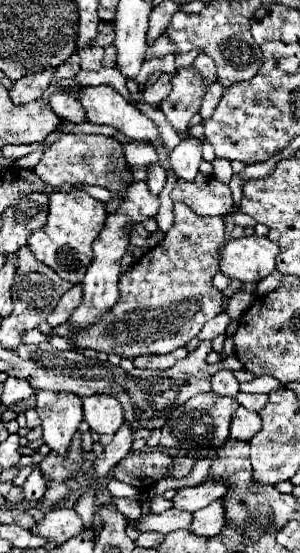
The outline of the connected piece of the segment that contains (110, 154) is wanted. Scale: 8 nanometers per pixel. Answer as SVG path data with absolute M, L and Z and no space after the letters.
M66 134L66 136L62 136L58 142L50 144L44 150L34 172L38 174L38 178L42 182L46 182L54 188L58 188L62 184L72 184L72 186L98 184L112 192L118 192L118 190L126 190L134 182L134 178L130 174L130 166L126 164L124 154L122 154L122 144L116 142L112 136L98 136L98 134Z

